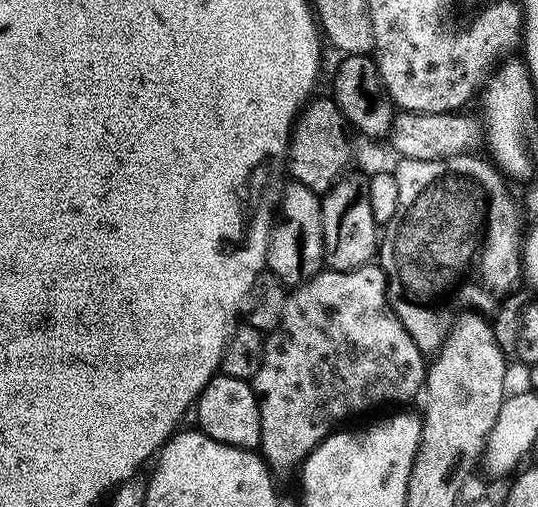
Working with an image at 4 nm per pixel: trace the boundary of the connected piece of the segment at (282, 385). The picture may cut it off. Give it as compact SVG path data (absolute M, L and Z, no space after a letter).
M371 262L353 268L347 272L335 272L333 270L323 270L315 274L311 280L306 280L297 285L287 295L286 306L282 310L282 317L278 320L278 325L274 331L266 336L266 349L264 350L264 362L260 362L260 370L253 378L255 392L258 393L258 405L260 406L260 434L262 442L260 445L260 455L267 465L275 473L290 472L299 467L306 455L317 446L321 440L325 440L331 432L335 431L345 422L349 416L358 416L361 412L366 412L369 408L382 408L385 404L390 406L406 406L414 395L423 391L426 383L426 370L428 367L427 357L418 349L416 342L404 330L404 326L397 312L388 303L388 281L386 275L382 273L381 267L377 263Z

